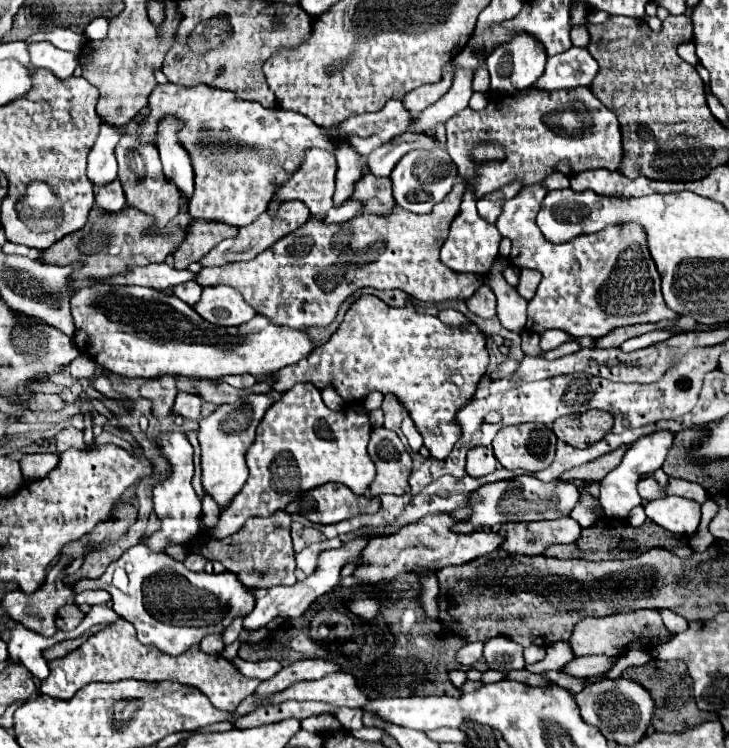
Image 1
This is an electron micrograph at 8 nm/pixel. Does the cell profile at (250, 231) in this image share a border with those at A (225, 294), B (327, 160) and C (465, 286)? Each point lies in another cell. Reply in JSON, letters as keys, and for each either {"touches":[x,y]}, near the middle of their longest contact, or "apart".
{"A":"apart","B":{"touches":[288,200]},"C":{"touches":[262,250]}}

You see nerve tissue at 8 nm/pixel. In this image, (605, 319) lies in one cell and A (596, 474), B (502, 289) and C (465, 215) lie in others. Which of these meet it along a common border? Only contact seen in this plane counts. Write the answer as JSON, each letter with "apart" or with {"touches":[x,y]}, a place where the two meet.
{"A":"apart","B":{"touches":[526,315]},"C":{"touches":[498,230]}}

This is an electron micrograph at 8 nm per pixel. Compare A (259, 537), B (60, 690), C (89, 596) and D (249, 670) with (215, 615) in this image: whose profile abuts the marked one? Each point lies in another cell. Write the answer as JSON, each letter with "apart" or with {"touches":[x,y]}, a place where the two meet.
{"A":{"touches":[242,581]},"B":{"touches":[152,644]},"C":{"touches":[95,589]},"D":"apart"}

